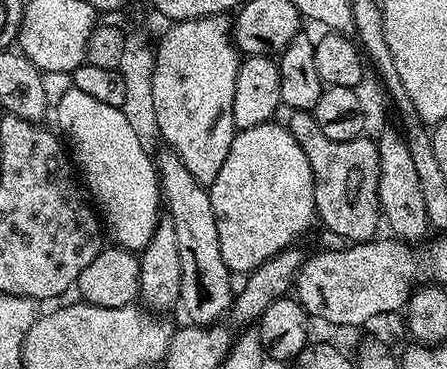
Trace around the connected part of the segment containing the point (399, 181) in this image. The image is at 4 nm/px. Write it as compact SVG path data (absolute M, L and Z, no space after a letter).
M388 126L374 141L378 148L378 196L380 213L386 226L389 226L395 237L413 244L427 239L430 234L426 216L426 200L422 200L422 184L418 184L418 171L414 169L414 160L410 148L405 142L403 133Z

